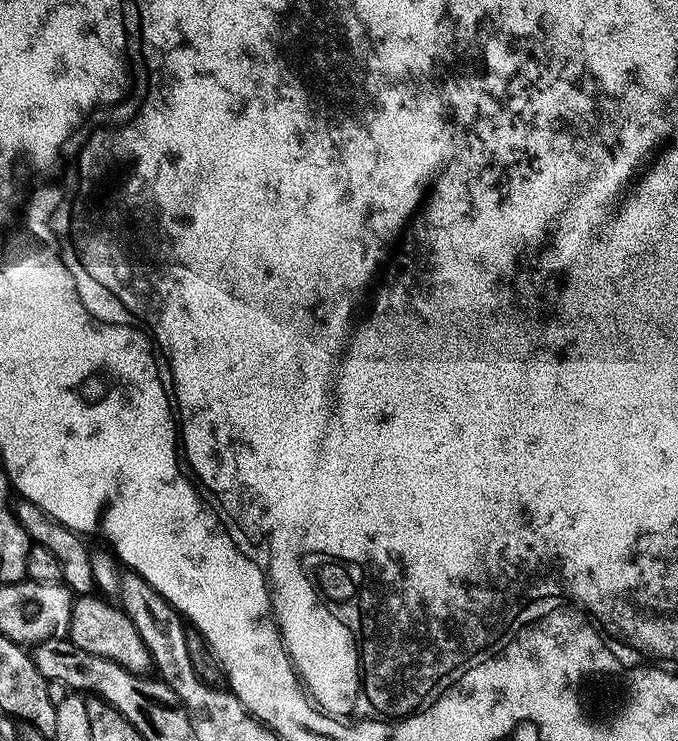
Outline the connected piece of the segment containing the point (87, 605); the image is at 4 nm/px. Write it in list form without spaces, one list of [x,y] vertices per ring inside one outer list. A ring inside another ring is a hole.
[[[96,594],[77,595],[72,601],[67,639],[72,640],[74,646],[86,650],[86,654],[110,658],[110,662],[118,662],[118,666],[131,672],[147,673],[153,665],[146,642],[142,640],[142,634],[134,630],[134,622],[130,622],[130,618],[121,607],[114,604],[113,607],[110,604],[113,603]]]

